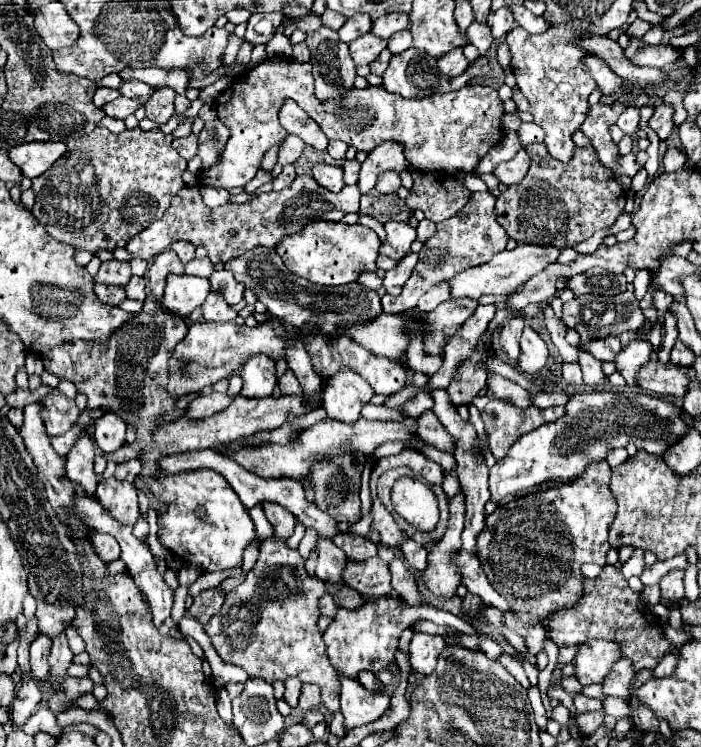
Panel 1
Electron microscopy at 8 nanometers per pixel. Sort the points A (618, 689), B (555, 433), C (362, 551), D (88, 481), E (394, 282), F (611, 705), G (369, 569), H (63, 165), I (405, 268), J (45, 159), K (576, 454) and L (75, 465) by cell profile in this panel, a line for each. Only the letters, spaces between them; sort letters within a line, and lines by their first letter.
A
B K
C
D L
E I
F
G
H
J

